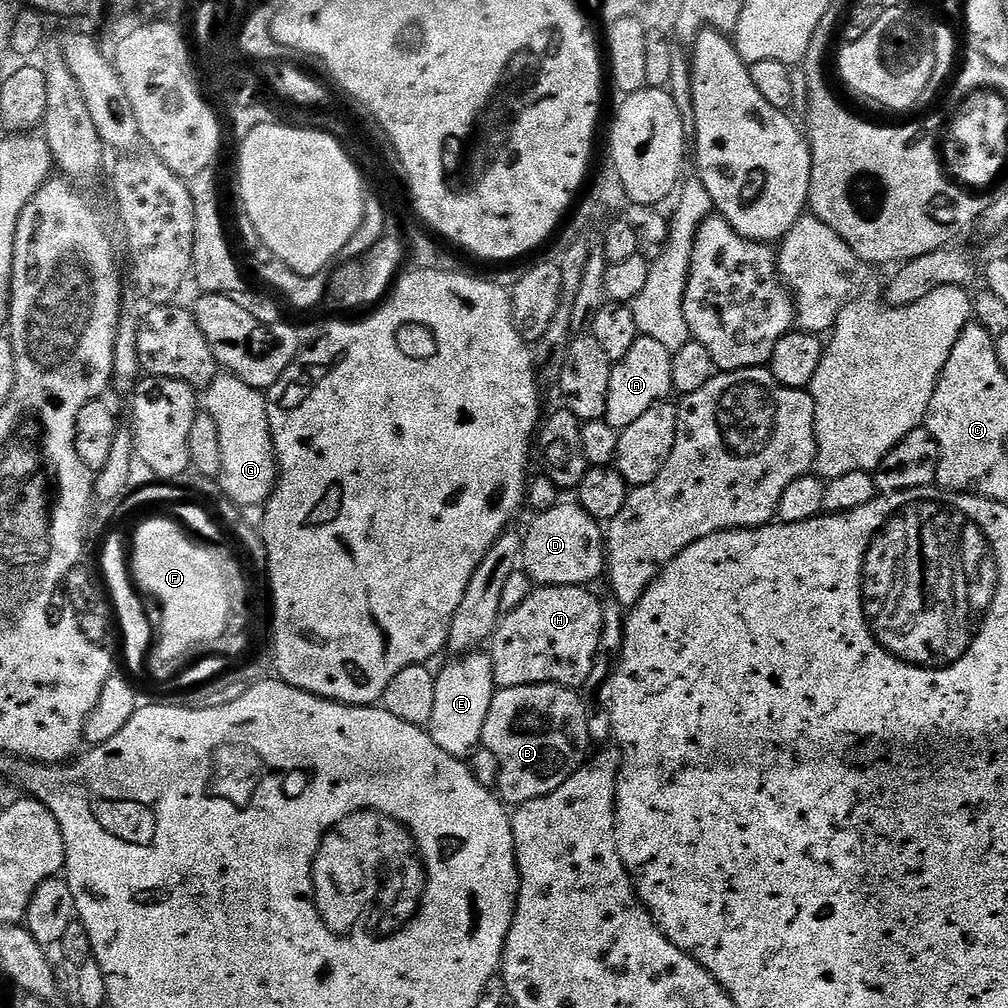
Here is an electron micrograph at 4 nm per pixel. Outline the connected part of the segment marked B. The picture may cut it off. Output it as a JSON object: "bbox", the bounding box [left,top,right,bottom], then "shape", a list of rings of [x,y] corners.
{"bbox":[482,684,590,806],"shape":[[[531,684],[499,689],[490,702],[490,714],[486,714],[482,744],[498,762],[495,787],[505,805],[519,806],[534,798],[554,794],[554,790],[569,780],[590,756],[586,706],[581,693],[575,688],[563,688],[560,684]]]}

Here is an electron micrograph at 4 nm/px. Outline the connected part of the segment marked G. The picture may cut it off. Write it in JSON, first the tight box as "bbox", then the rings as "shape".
{"bbox":[202,374,278,508],"shape":[[[220,374],[209,388],[203,389],[202,408],[214,418],[218,434],[222,434],[222,470],[218,483],[223,495],[240,508],[267,504],[276,486],[278,469],[265,393],[246,386],[237,376]]]}

